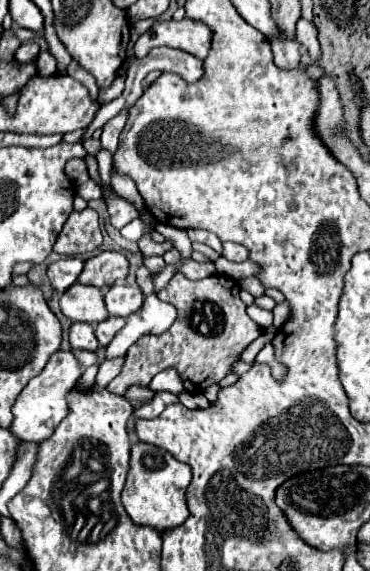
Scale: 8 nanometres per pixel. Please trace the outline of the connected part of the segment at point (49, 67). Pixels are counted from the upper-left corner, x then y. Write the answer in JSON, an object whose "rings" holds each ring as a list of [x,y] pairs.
{"rings":[[[41,51],[37,55],[37,71],[43,77],[57,73],[57,63],[55,63],[55,59],[53,59],[53,55],[49,51]]]}

